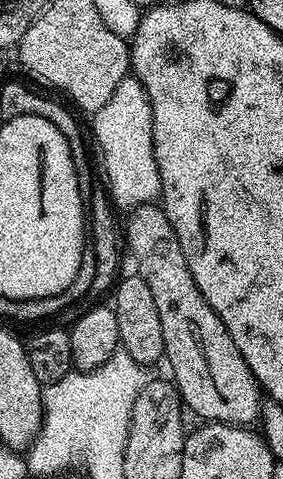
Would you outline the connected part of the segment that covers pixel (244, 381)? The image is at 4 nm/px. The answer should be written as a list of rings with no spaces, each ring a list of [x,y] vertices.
[[[155,203],[141,204],[131,209],[128,220],[128,240],[126,236],[126,248],[132,251],[132,256],[136,259],[135,271],[146,282],[146,286],[150,286],[150,295],[154,297],[154,306],[158,306],[158,322],[162,322],[162,342],[164,343],[164,356],[166,364],[172,367],[170,373],[171,379],[174,381],[176,388],[180,391],[180,399],[187,411],[192,412],[204,422],[213,424],[238,424],[241,426],[252,426],[260,419],[260,406],[262,403],[262,392],[256,383],[256,376],[250,370],[250,366],[246,366],[246,362],[242,358],[242,354],[238,350],[238,346],[234,346],[234,338],[230,338],[230,334],[226,330],[226,326],[222,322],[222,318],[218,318],[218,314],[210,306],[210,302],[206,302],[206,298],[202,294],[202,290],[198,290],[198,286],[194,282],[194,278],[190,274],[190,266],[186,266],[186,258],[182,254],[182,246],[178,246],[178,234],[174,234],[174,226],[170,226],[170,222],[166,218],[163,207],[157,206]]]

